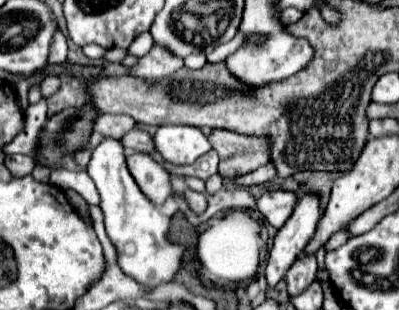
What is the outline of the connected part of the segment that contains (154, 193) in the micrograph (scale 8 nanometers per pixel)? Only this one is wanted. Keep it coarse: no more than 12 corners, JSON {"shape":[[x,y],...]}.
{"shape":[[127,156],[129,172],[153,204],[171,194],[169,172],[151,156]]}

